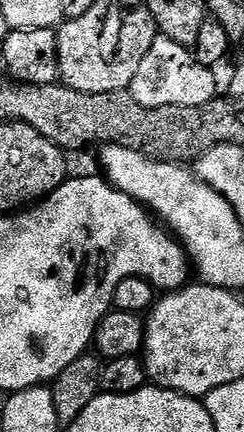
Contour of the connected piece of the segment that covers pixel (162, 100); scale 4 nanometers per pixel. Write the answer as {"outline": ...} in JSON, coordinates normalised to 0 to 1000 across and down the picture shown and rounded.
{"outline":[[[648,83],[607,109],[607,127],[574,146],[557,164],[557,183],[541,183],[529,213],[574,238],[611,252],[639,248],[820,248],[820,238],[852,238],[898,222],[902,206],[877,190],[873,157],[816,150],[787,137],[775,111],[717,100],[705,90]]]}

